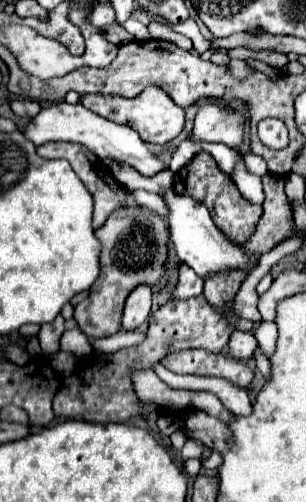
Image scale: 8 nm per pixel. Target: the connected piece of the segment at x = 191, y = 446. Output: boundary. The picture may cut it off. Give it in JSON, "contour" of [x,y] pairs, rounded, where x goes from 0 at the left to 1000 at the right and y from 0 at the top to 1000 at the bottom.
{"contour":[[[618,873],[592,896],[592,908],[598,908],[598,920],[611,920],[618,912],[657,912],[670,896],[670,884],[657,876],[637,876],[637,873]]]}

